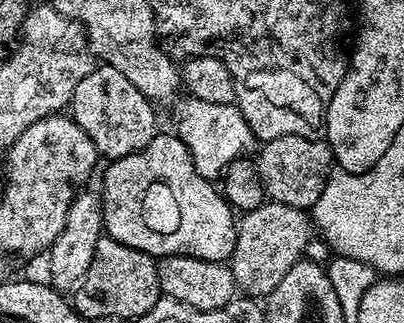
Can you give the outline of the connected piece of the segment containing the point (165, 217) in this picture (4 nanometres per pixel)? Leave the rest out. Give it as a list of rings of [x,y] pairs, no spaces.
[[[157,134],[142,150],[107,165],[104,172],[104,230],[111,239],[134,250],[142,250],[153,258],[161,256],[193,256],[203,260],[228,262],[236,241],[237,217],[224,199],[224,193],[213,181],[202,178],[194,166],[186,146],[174,134]]]

